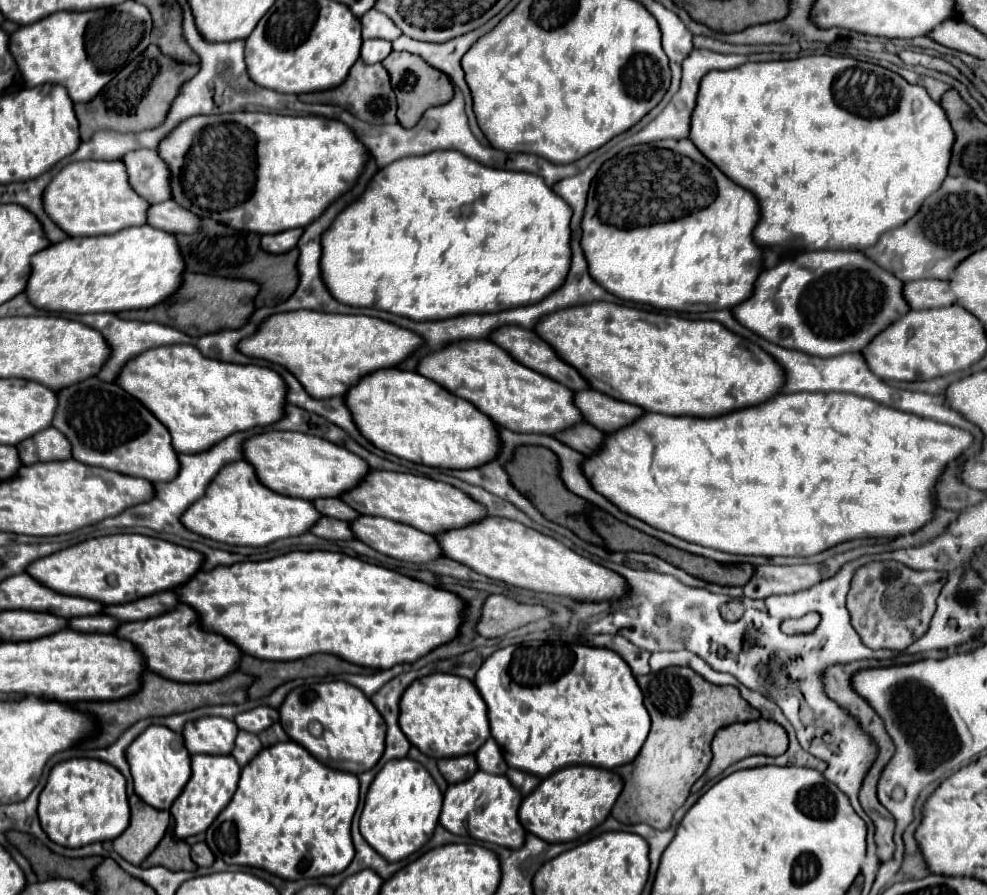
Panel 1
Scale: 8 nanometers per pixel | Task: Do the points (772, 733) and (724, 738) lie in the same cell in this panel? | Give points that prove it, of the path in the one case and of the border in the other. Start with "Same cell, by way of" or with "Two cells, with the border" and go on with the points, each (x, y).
Same cell, by way of (754, 734)

